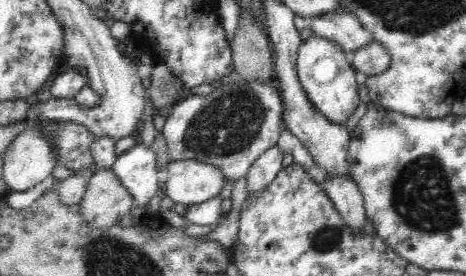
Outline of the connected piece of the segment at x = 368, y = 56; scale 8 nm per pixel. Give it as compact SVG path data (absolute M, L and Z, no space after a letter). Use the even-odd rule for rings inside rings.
M374 41L354 53L352 66L362 79L385 72L390 67L390 62L390 53L378 41Z

